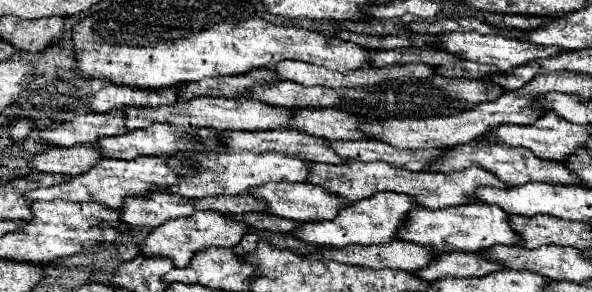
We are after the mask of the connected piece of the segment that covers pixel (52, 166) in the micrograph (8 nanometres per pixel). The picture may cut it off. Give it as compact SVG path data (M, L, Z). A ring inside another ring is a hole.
M69 146L69 148L47 148L41 154L35 154L29 162L29 168L35 172L75 176L89 170L101 160L99 150L93 146Z

